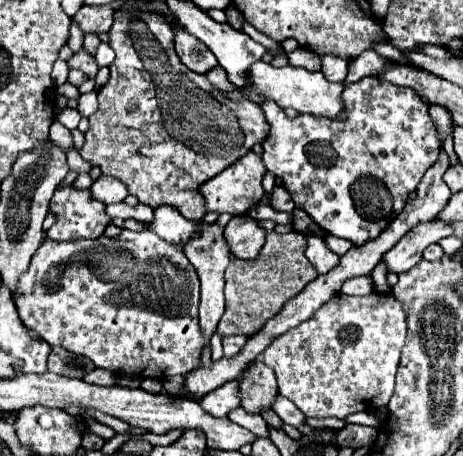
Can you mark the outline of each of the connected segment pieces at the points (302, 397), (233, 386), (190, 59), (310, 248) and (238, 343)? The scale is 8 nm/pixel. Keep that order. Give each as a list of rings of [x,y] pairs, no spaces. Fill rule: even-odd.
[[[337,293],[317,313],[301,325],[273,339],[263,351],[263,363],[269,365],[279,383],[279,393],[293,401],[307,417],[347,417],[357,411],[373,411],[389,403],[395,387],[395,371],[399,365],[401,349],[405,345],[407,323],[403,305],[395,295],[367,295],[351,297]]]
[[[237,379],[205,395],[205,399],[201,399],[201,405],[205,411],[209,411],[215,417],[225,417],[229,411],[241,407],[241,399],[237,399]]]
[[[181,27],[175,29],[175,51],[179,59],[195,73],[205,73],[217,65],[215,55],[197,37],[189,35]]]
[[[315,235],[307,237],[307,251],[305,251],[305,255],[313,263],[317,273],[327,273],[333,267],[337,267],[337,263],[339,263],[339,257],[325,245],[325,241],[321,237],[315,237]]]
[[[235,335],[235,337],[225,337],[223,339],[223,353],[225,357],[233,357],[239,355],[239,351],[245,347],[247,339],[243,335]]]

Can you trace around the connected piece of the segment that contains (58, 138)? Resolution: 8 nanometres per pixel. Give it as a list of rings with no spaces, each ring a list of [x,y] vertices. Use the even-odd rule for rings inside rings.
[[[55,121],[55,123],[51,125],[51,135],[49,135],[49,139],[51,139],[53,145],[59,145],[65,153],[67,153],[69,149],[73,149],[71,131],[69,131],[65,125],[61,125],[59,121]]]

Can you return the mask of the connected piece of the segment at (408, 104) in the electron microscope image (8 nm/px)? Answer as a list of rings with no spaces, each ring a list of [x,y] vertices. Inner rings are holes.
[[[365,77],[365,79],[361,79],[361,81],[353,83],[353,85],[345,85],[345,89],[341,93],[341,99],[343,99],[343,107],[345,107],[343,113],[341,113],[341,119],[323,119],[323,117],[317,117],[317,115],[309,115],[309,113],[299,113],[295,119],[289,119],[289,117],[285,117],[283,109],[277,107],[277,103],[265,101],[261,105],[261,109],[265,111],[265,117],[267,117],[269,125],[271,125],[271,131],[269,131],[269,137],[263,143],[263,163],[265,163],[267,171],[271,171],[275,177],[281,179],[283,187],[291,193],[291,199],[295,201],[295,205],[299,209],[303,209],[305,213],[309,213],[311,219],[319,227],[323,227],[327,233],[331,233],[335,237],[343,237],[343,239],[353,241],[355,245],[363,245],[365,241],[375,239],[377,233],[381,233],[403,211],[409,193],[417,189],[417,183],[421,183],[421,175],[425,175],[425,171],[437,161],[441,141],[437,139],[437,131],[433,127],[433,121],[429,119],[427,103],[409,87],[397,87],[393,83],[385,83],[385,81],[377,79],[377,77]]]

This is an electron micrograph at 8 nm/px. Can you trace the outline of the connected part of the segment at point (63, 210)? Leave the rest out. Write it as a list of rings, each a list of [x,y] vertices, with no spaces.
[[[57,189],[51,199],[51,211],[57,215],[57,223],[47,231],[47,237],[53,241],[95,239],[109,223],[105,205],[91,199],[89,189]]]

